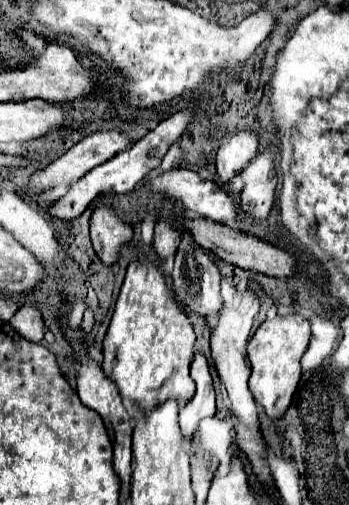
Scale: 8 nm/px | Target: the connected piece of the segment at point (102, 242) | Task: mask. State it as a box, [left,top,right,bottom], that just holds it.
[90,207,134,267]

